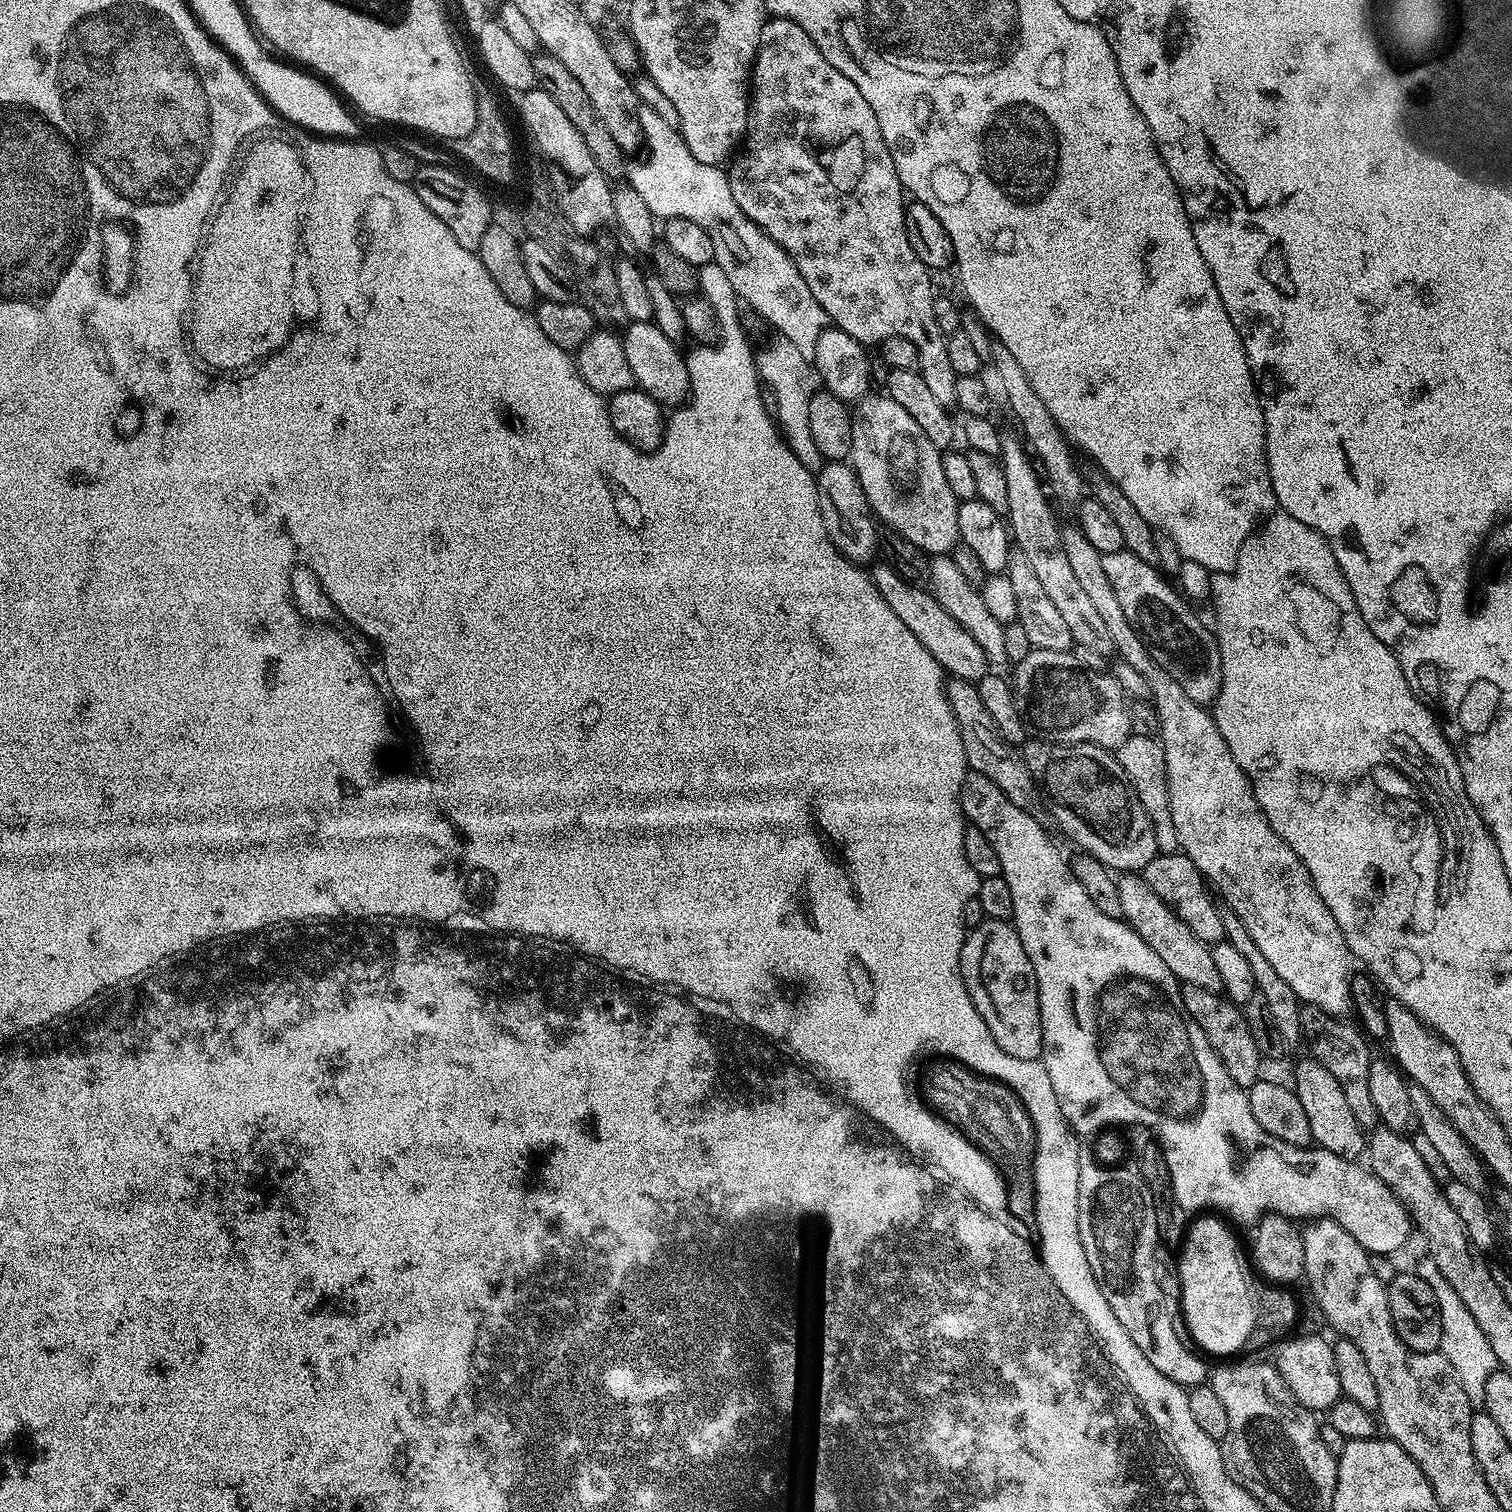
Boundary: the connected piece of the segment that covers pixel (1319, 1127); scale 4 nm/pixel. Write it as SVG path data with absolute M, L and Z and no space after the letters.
M1311 1058L1298 1061L1294 1091L1298 1102L1302 1102L1302 1106L1306 1109L1306 1119L1310 1121L1310 1134L1319 1147L1347 1160L1356 1160L1365 1155L1365 1129L1361 1128L1358 1118L1354 1118L1350 1105L1346 1103L1342 1086L1338 1086L1338 1078L1331 1076L1326 1066Z

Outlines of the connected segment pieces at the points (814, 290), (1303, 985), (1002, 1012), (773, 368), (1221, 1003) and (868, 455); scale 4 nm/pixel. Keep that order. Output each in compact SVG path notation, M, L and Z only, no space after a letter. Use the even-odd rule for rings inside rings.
M781 16L765 19L760 35L760 45L756 51L756 62L752 65L752 79L750 81L750 103L748 106L748 131L742 141L738 155L731 161L732 168L727 169L730 182L730 194L734 194L734 202L742 206L742 214L750 218L760 229L798 266L798 274L806 278L806 286L810 286L810 294L818 298L818 306L826 310L829 321L835 327L842 329L850 338L865 346L879 345L881 340L890 338L893 334L902 338L910 338L918 350L918 371L920 377L926 382L926 387L946 406L955 405L956 402L956 371L950 366L950 354L946 354L948 341L942 330L938 330L938 322L934 322L934 302L936 296L932 292L933 273L920 261L918 254L914 254L914 246L910 246L910 238L906 238L904 225L904 210L906 207L906 193L900 183L898 174L894 170L894 158L890 158L890 150L882 138L882 130L878 126L878 118L874 118L874 110L862 98L862 90L842 74L842 70L834 70L830 62L814 46L814 38L798 26L798 22L787 20Z
M1072 526L1069 532L1067 529L1063 537L1066 558L1074 569L1077 581L1096 607L1102 623L1106 625L1107 643L1113 644L1117 652L1115 655L1130 662L1130 666L1134 666L1134 670L1138 670L1138 674L1142 674L1142 678L1146 678L1148 683L1148 696L1157 710L1160 723L1158 739L1164 745L1166 754L1168 809L1174 818L1180 852L1192 859L1194 866L1198 866L1198 870L1218 896L1220 891L1219 899L1224 899L1223 903L1234 914L1238 914L1238 918L1242 918L1258 950L1262 950L1263 956L1270 961L1270 966L1274 966L1274 971L1290 985L1290 990L1294 990L1301 1005L1313 1004L1332 1016L1347 1017L1353 1011L1354 957L1338 922L1334 922L1334 914L1330 914L1326 902L1322 902L1306 866L1298 858L1298 854L1294 854L1294 850L1286 846L1286 842L1262 814L1252 793L1252 784L1246 778L1242 766L1234 762L1234 754L1230 754L1230 746L1226 746L1226 738L1222 738L1213 713L1205 705L1194 702L1194 698L1190 698L1190 694L1186 694L1186 690L1182 690L1182 686L1178 686L1178 682L1174 682L1174 678L1170 678L1170 674L1166 674L1166 670L1162 670L1162 666L1154 662L1138 630L1134 630L1130 618L1126 618L1126 610L1122 610L1122 605L1118 603L1114 586L1110 586L1110 578L1106 578L1106 570L1102 570L1100 552L1094 550L1090 542L1086 542L1079 527Z
M985 918L982 926L971 929L964 937L960 969L966 990L978 1014L982 1014L982 1022L986 1022L990 1034L994 1034L994 1042L998 1042L1010 1058L1040 1060L1044 1047L1038 982L1015 927L1006 920Z
M773 331L772 336L764 340L761 348L755 349L756 370L760 373L763 387L774 392L775 401L778 402L778 414L774 417L784 441L790 446L794 458L806 466L814 474L824 467L826 461L824 455L818 450L810 430L810 398L812 393L817 391L818 384L814 379L814 368L809 360L802 358L798 346L790 342L781 332ZM812 376L813 380L812 381Z
M1184 984L1181 987L1182 1002L1186 1002L1186 1014L1198 1022L1202 1034L1206 1034L1206 1042L1218 1054L1222 1066L1226 1066L1226 1074L1234 1078L1234 1082L1242 1089L1250 1089L1261 1079L1260 1063L1262 1057L1258 1046L1254 1046L1254 1034L1250 1034L1250 1026L1246 1026L1243 1011L1233 1004L1227 996L1219 992L1202 990L1202 986Z
M886 394L872 396L854 408L852 429L854 442L850 463L856 471L856 477L866 494L869 509L874 513L875 519L885 529L897 532L902 538L918 546L921 553L931 554L933 557L951 553L952 549L961 543L958 528L961 501L956 499L950 482L946 480L946 473L942 470L941 449L936 448L934 442L926 438L926 434L922 434L922 426L918 426L914 418L910 418L910 414L906 414L906 410L902 410L902 406L898 406L898 402L894 402Z

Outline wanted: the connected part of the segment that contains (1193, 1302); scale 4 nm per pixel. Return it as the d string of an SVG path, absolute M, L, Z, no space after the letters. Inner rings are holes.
M1204 1214L1196 1219L1200 1218L1189 1226L1180 1252L1180 1304L1188 1323L1187 1335L1196 1339L1195 1347L1228 1358L1258 1328L1257 1297L1248 1281L1250 1264L1245 1249L1244 1252L1240 1249L1235 1234L1227 1228L1229 1225L1216 1214Z

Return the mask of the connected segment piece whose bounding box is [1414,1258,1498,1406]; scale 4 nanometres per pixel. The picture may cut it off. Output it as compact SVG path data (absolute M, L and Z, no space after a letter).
M1423 1258L1414 1265L1416 1275L1422 1278L1422 1282L1430 1282L1430 1290L1434 1290L1434 1298L1438 1298L1438 1306L1442 1310L1442 1342L1439 1351L1454 1366L1458 1374L1458 1382L1462 1382L1462 1390L1470 1398L1474 1406L1483 1405L1486 1398L1486 1382L1498 1371L1498 1365L1494 1358L1494 1350L1490 1350L1490 1342L1486 1342L1486 1334L1478 1330L1478 1322L1474 1322L1474 1314L1466 1310L1462 1298L1454 1294L1454 1286L1446 1282L1446 1278L1435 1262L1430 1258Z

